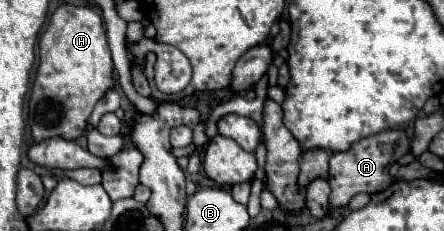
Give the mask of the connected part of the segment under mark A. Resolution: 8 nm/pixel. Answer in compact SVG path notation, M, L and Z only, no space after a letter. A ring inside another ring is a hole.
M385 130L375 136L355 142L347 152L333 152L329 158L329 204L333 208L345 206L355 194L382 192L394 181L389 174L389 164L397 162L409 150L409 140L401 130Z

